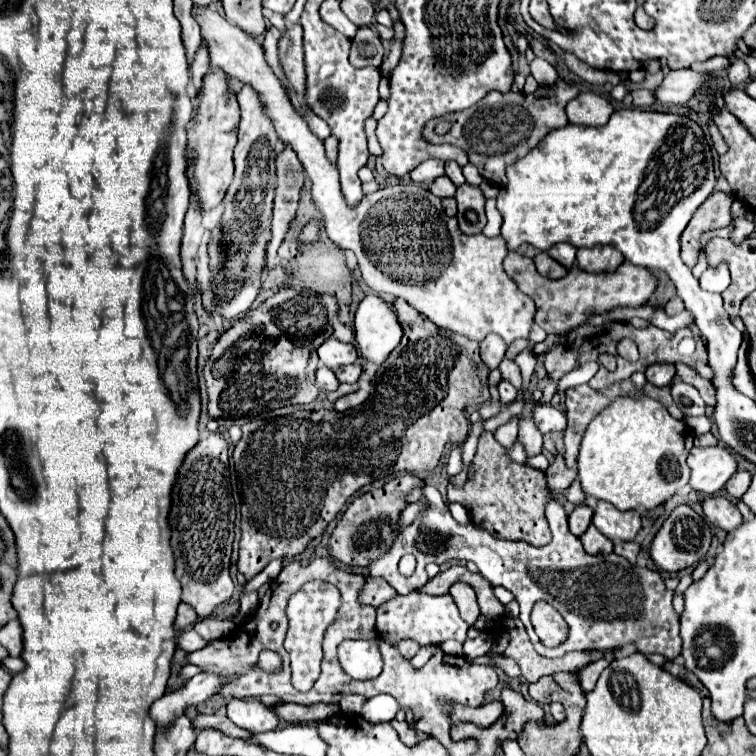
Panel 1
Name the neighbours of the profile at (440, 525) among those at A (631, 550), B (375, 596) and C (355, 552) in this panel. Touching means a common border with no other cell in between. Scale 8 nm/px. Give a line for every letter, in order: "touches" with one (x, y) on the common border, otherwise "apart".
A: touches (623, 557)
B: touches (387, 582)
C: touches (388, 551)

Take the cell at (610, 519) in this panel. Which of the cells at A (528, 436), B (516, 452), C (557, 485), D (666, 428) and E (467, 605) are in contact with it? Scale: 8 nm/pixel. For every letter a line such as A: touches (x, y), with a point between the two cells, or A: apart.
A: apart
B: apart
C: apart
D: touches (620, 509)
E: apart

